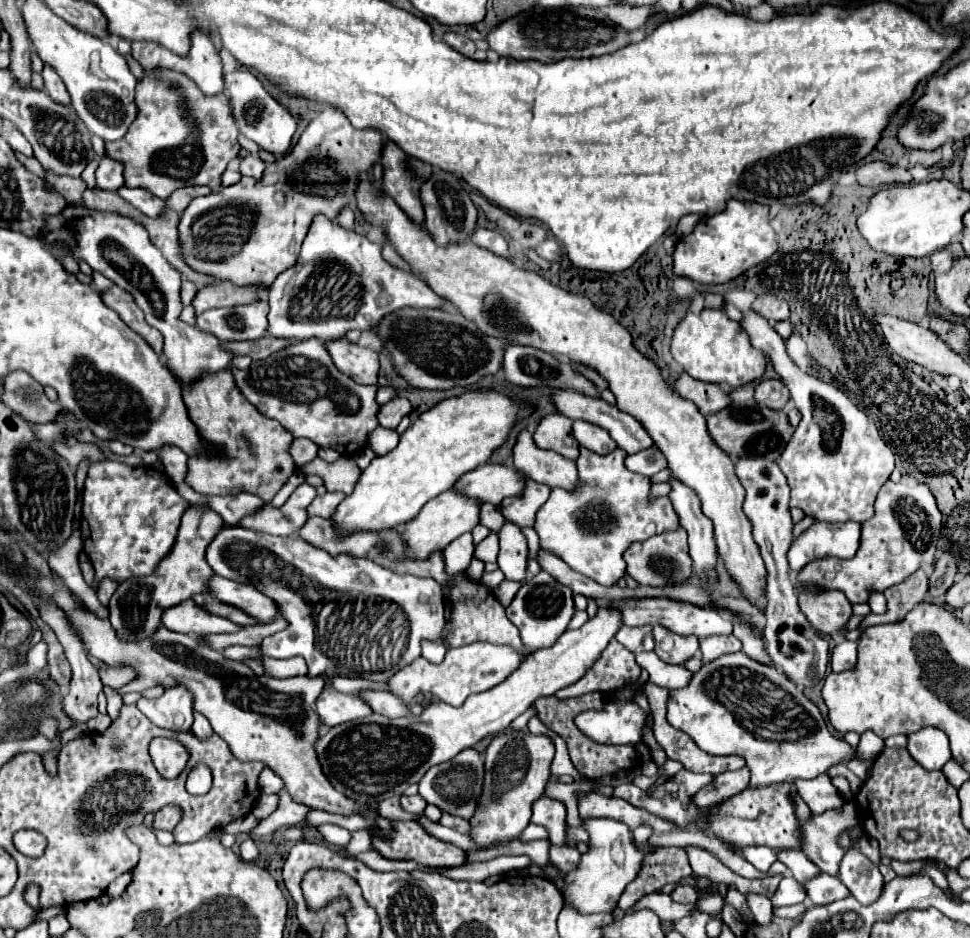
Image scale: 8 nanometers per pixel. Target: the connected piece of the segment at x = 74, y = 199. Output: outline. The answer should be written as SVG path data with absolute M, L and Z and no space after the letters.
M45 171L47 179L51 181L51 185L65 197L67 205L77 205L77 207L85 207L83 205L83 191L85 191L85 183L81 177L71 179L71 177L53 177L51 171Z

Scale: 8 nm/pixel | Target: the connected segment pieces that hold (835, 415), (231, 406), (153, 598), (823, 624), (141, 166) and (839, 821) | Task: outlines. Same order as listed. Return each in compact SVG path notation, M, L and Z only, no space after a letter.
M745 311L741 325L751 339L751 345L771 359L775 373L787 385L795 407L803 415L779 459L779 467L791 487L789 505L801 507L805 515L817 521L863 523L871 519L875 515L873 505L877 491L895 469L895 455L881 439L874 421L857 409L845 391L841 391L835 383L801 373L789 359L783 339L767 319L755 311Z
M229 369L205 375L197 383L185 387L183 401L189 409L189 419L193 419L203 441L221 449L221 453L199 453L189 457L185 483L201 495L251 493L261 497L265 503L271 503L281 485L285 485L293 473L293 465L287 463L293 463L289 443L293 443L295 437L285 431L281 423L261 415L257 407L241 395Z
M193 505L185 511L181 519L181 527L177 533L177 543L173 543L173 551L161 559L157 571L153 575L127 579L117 587L109 601L109 619L111 625L117 627L117 633L125 641L139 641L141 637L149 637L161 623L161 613L167 607L173 607L195 593L207 593L207 581L213 575L213 569L205 563L205 549L213 535L217 535L219 527L223 527L223 519L219 513L205 505Z
M839 591L827 593L799 593L799 607L807 615L809 623L823 635L845 633L845 625L851 619L851 603Z
M161 71L155 75L145 75L143 81L137 83L137 119L131 123L129 131L119 141L107 141L105 153L107 157L121 161L125 165L125 185L141 187L151 191L153 195L167 199L179 187L207 185L213 193L221 189L221 175L231 159L239 155L241 145L237 143L237 125L233 119L231 103L225 95L209 97L199 91L199 87L187 79L183 73Z
M845 803L841 811L825 811L825 815L811 815L807 821L801 821L801 851L811 859L823 873L837 875L839 861L843 859L843 849L837 839L843 831L857 825L857 807L855 803Z

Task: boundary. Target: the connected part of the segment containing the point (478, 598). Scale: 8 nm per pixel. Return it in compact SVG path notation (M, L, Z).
M461 573L455 577L455 585L451 587L451 603L453 603L451 623L443 631L443 637L449 641L451 647L463 647L469 643L485 641L485 643L505 643L505 645L513 647L515 651L521 651L521 655L525 655L525 657L531 653L529 649L523 647L517 627L507 619L505 607L495 599L495 595L489 587L469 583L465 573Z

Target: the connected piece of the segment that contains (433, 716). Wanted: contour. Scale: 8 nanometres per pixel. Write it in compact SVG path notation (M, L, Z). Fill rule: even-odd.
M599 607L597 617L589 619L581 629L565 631L553 647L531 653L521 667L509 675L509 679L489 691L469 695L461 707L435 701L421 713L421 717L407 715L391 719L373 713L365 719L331 727L323 737L317 739L317 757L321 769L333 787L349 799L361 803L381 803L387 797L399 797L409 785L419 783L429 767L453 759L463 749L473 747L491 733L507 729L509 723L525 713L537 697L553 695L555 691L581 679L619 627L621 615L609 607Z

